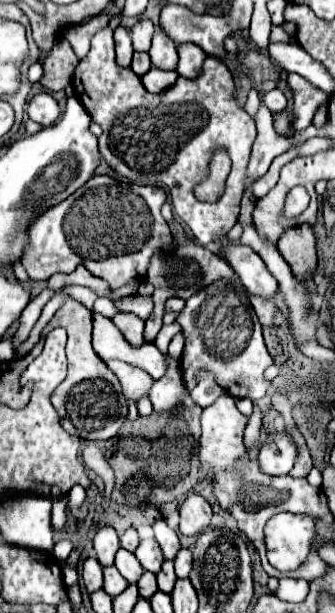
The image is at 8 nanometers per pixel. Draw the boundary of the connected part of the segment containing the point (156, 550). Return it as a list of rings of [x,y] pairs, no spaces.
[[[150,538],[150,540],[142,540],[134,554],[136,554],[136,558],[140,560],[142,568],[148,570],[148,572],[154,572],[154,574],[160,570],[162,562],[164,562],[162,550],[160,550],[160,546],[158,546],[158,542],[156,542],[154,538]]]

